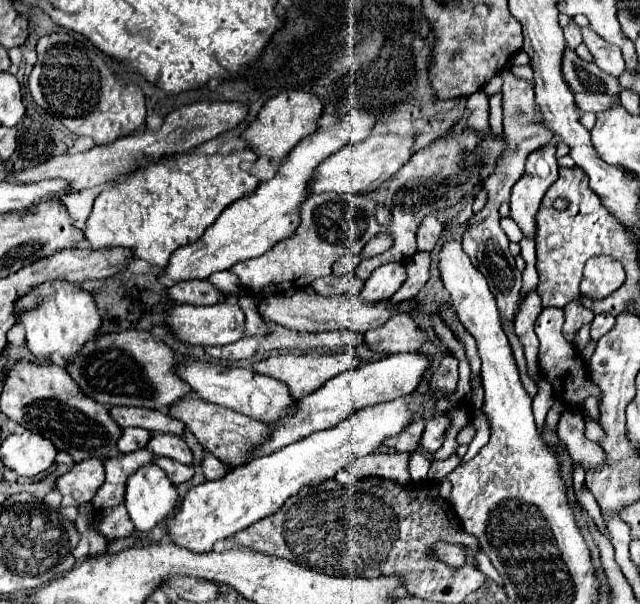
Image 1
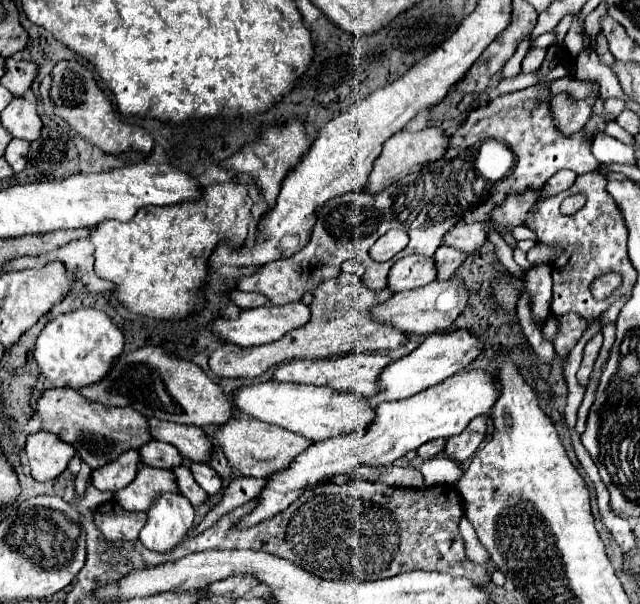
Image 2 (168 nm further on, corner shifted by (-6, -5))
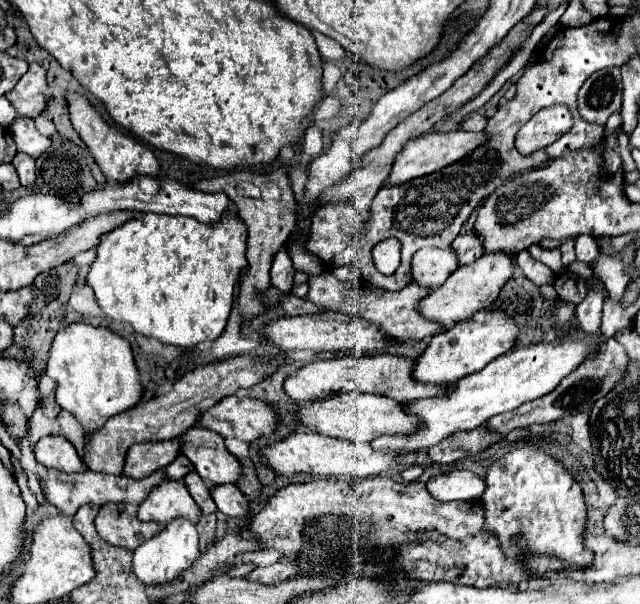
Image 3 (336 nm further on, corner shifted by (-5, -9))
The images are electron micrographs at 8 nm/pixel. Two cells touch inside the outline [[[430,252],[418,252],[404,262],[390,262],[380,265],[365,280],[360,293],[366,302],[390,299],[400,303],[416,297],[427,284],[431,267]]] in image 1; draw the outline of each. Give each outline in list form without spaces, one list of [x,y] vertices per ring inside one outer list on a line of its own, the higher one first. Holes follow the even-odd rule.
[[[418,252],[405,262],[406,281],[402,283],[401,288],[390,297],[392,302],[400,303],[416,297],[421,292],[421,288],[427,284],[430,277],[429,267],[431,267],[430,252]]]
[[[390,262],[380,265],[365,280],[360,296],[366,299],[366,302],[390,299],[405,281],[406,264],[404,262]]]

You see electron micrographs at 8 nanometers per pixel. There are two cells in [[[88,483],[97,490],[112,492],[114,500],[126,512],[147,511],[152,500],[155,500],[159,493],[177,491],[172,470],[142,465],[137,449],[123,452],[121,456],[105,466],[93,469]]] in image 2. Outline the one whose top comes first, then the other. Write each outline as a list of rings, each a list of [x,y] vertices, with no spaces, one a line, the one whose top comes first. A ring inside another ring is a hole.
[[[137,449],[123,452],[121,456],[105,466],[93,469],[88,483],[97,490],[116,492],[131,483],[140,464]]]
[[[140,464],[131,483],[112,493],[114,500],[124,511],[136,512],[147,511],[159,493],[176,491],[172,470]]]

